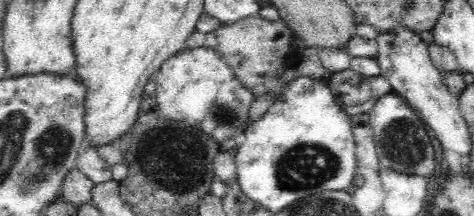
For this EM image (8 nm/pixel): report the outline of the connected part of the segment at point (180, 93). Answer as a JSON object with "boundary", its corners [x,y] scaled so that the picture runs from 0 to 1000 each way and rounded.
{"boundary":[[[441,208],[376,236],[340,296],[325,347],[325,366],[329,384],[325,458],[335,495],[338,528],[354,551],[369,551],[414,593],[435,630],[445,630],[462,671],[475,648],[506,634],[513,625],[515,597],[530,579],[523,532],[538,444],[494,356],[494,329],[481,310],[481,292]]]}

